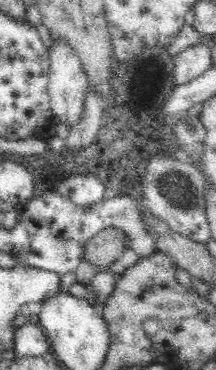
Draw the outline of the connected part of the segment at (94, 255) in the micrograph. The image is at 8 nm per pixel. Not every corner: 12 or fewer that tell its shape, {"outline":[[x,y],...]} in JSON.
{"outline":[[120,227],[85,242],[86,261],[106,269],[129,247]]}

